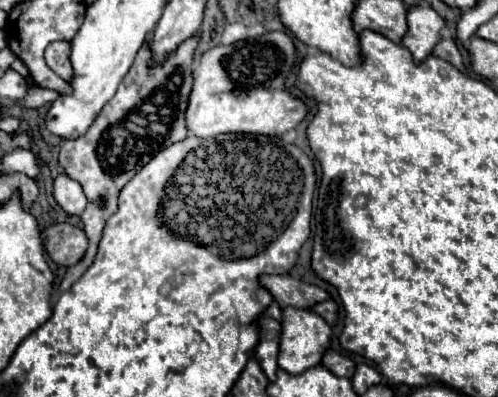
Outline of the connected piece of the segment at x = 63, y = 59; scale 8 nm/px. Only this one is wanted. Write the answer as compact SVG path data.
M58 40L46 48L46 64L66 82L72 82L74 68L70 64L70 42Z

